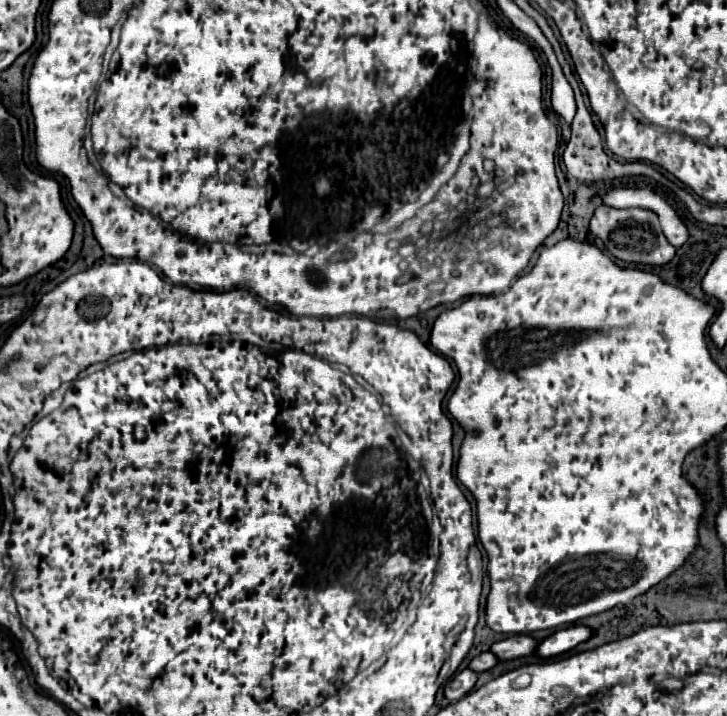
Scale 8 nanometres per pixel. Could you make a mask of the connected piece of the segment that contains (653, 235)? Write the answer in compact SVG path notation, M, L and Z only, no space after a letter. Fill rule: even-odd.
M598 206L590 218L590 232L598 236L608 252L630 264L648 264L648 266L662 266L674 258L676 248L666 240L666 236L660 230L658 216L650 210L642 208L626 208L626 210L616 210L610 206Z

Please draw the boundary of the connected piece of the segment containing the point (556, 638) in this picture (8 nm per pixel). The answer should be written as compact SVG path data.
M574 624L570 628L558 630L552 636L544 638L538 644L536 654L540 658L552 658L552 656L558 656L562 652L568 652L568 650L576 648L580 642L586 642L590 636L592 636L592 628L588 628L584 624Z

